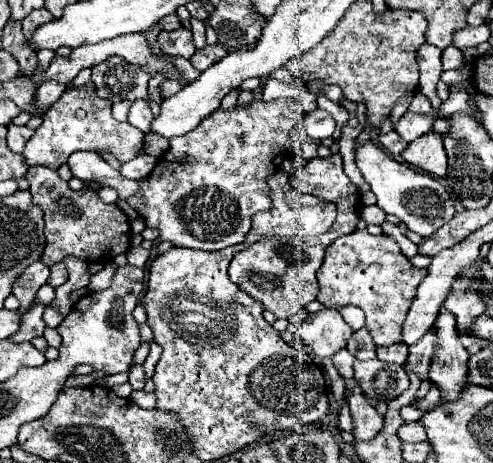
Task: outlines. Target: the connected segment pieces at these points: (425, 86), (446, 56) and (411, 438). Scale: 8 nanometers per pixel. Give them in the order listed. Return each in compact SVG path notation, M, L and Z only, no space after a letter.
M423 43L417 51L417 61L419 61L419 71L421 71L421 79L419 79L419 91L423 95L429 97L433 111L439 111L441 107L441 99L435 93L435 87L439 83L441 77L441 49L429 43Z
M449 45L447 49L443 49L443 69L459 69L463 67L463 51L457 49L455 45Z
M420 421L406 422L398 429L397 434L402 442L418 443L427 441L427 435L423 425L414 422Z

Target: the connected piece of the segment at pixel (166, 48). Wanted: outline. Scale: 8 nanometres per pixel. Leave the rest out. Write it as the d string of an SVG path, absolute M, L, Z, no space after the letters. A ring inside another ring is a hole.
M179 27L175 31L161 31L157 35L157 41L165 55L179 55L189 59L195 53L195 47L191 43L191 33L185 27Z

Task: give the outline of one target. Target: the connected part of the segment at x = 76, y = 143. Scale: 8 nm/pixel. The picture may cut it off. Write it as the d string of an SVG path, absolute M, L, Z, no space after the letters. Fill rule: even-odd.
M89 83L79 89L67 89L61 95L61 99L47 109L41 127L25 145L23 161L27 167L43 165L57 171L63 163L67 163L67 157L75 151L109 149L119 159L119 163L127 163L137 157L141 149L141 141L143 141L143 133L129 123L115 121L111 115L111 103L99 99L95 95L95 87Z

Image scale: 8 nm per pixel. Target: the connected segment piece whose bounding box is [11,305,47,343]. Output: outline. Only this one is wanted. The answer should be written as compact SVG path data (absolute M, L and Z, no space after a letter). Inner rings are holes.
M33 305L21 319L21 329L11 337L17 343L25 343L31 341L33 337L43 337L45 331L45 321L41 319L43 315L43 305Z

